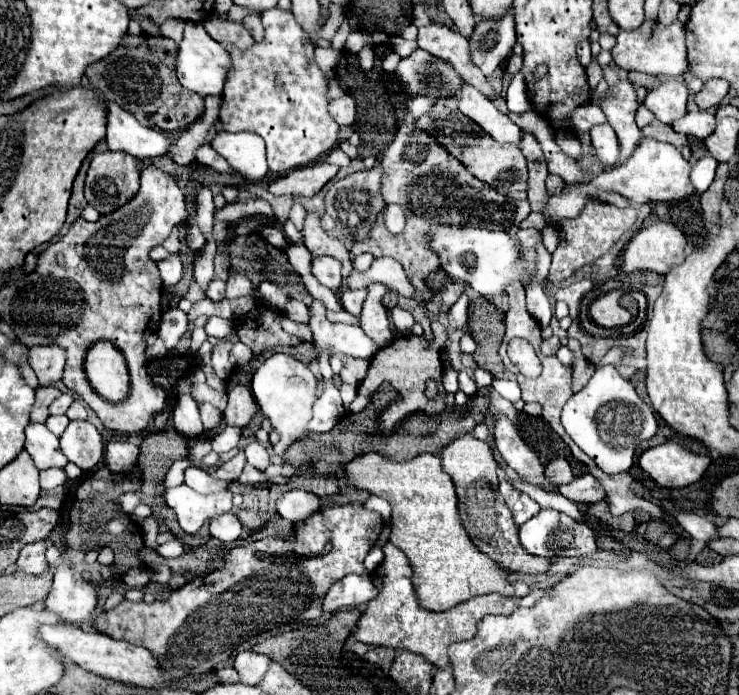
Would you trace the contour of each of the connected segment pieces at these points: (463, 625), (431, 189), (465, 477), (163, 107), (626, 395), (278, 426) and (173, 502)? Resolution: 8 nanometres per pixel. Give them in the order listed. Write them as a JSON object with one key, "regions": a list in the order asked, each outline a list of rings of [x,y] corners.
{"regions":[[[[392,543],[384,545],[384,561],[376,569],[376,575],[380,577],[382,585],[378,587],[380,593],[376,599],[372,599],[364,611],[364,615],[358,621],[356,627],[356,639],[368,645],[382,645],[382,647],[394,647],[394,649],[408,649],[412,653],[424,655],[432,665],[438,669],[448,667],[448,647],[456,641],[468,641],[476,635],[480,619],[486,615],[510,615],[518,607],[532,607],[540,597],[550,595],[550,589],[534,589],[526,597],[504,597],[496,593],[478,595],[464,603],[458,603],[456,607],[436,613],[428,611],[418,603],[414,585],[412,585],[412,567],[408,557],[394,547]]],[[[410,113],[404,117],[394,141],[390,143],[390,147],[384,151],[382,155],[382,167],[384,167],[384,181],[382,181],[382,197],[386,203],[398,203],[404,213],[406,213],[406,227],[402,233],[392,235],[386,229],[384,223],[384,213],[378,215],[376,225],[370,231],[368,241],[364,243],[354,243],[352,245],[352,253],[360,255],[360,253],[372,253],[374,257],[392,257],[398,263],[402,263],[408,279],[412,281],[412,285],[416,289],[420,289],[422,299],[428,301],[432,297],[430,289],[424,285],[424,279],[428,273],[436,271],[440,267],[440,259],[436,255],[436,251],[432,251],[432,247],[428,247],[428,231],[436,225],[458,225],[458,227],[484,227],[490,231],[514,231],[518,229],[518,225],[526,219],[526,215],[530,213],[530,205],[516,201],[516,205],[510,205],[508,197],[500,195],[494,191],[494,187],[488,187],[486,183],[480,183],[480,179],[476,179],[456,157],[448,155],[448,151],[444,151],[444,147],[440,147],[440,143],[436,143],[432,139],[432,135],[428,135],[426,131],[420,131],[416,127],[416,117],[412,117]]],[[[466,433],[458,437],[456,441],[452,441],[450,445],[446,445],[440,457],[442,457],[442,469],[448,471],[448,475],[452,477],[456,485],[462,521],[474,545],[480,547],[482,553],[492,557],[506,571],[520,571],[520,573],[530,573],[530,575],[548,573],[552,565],[550,559],[528,555],[528,551],[520,547],[518,527],[498,491],[498,463],[492,455],[490,445],[486,441],[476,439],[472,433]]],[[[126,35],[116,51],[98,63],[88,65],[86,75],[94,89],[102,91],[112,103],[120,103],[120,107],[132,113],[142,125],[158,127],[162,131],[180,131],[202,117],[204,99],[194,91],[180,87],[180,81],[176,79],[176,51],[178,47],[172,39]]],[[[596,365],[588,385],[564,405],[562,425],[572,441],[608,475],[628,471],[634,463],[636,447],[652,439],[658,429],[652,407],[640,399],[632,383],[624,379],[614,365]]],[[[274,353],[256,369],[252,377],[252,391],[260,411],[266,419],[270,419],[272,429],[280,433],[280,441],[274,445],[274,451],[278,455],[284,455],[284,451],[294,441],[302,439],[304,435],[310,435],[308,423],[312,419],[314,401],[318,399],[318,379],[306,363],[284,353]]],[[[188,485],[172,487],[166,491],[166,503],[182,519],[182,529],[186,533],[196,533],[206,521],[228,513],[232,509],[232,491],[202,495],[192,491]]]]}

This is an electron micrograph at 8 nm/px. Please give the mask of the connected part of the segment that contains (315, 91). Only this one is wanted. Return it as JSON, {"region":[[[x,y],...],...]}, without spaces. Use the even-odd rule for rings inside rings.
{"region":[[[272,7],[270,11],[262,13],[264,23],[264,39],[254,43],[250,49],[240,51],[238,47],[228,47],[228,55],[232,59],[232,69],[228,71],[224,93],[222,93],[222,107],[220,107],[220,121],[224,131],[252,131],[266,141],[266,157],[268,167],[272,173],[288,173],[298,167],[306,167],[314,163],[320,155],[332,151],[338,143],[340,125],[328,115],[328,79],[320,71],[314,61],[314,45],[296,23],[292,11],[284,11]]]}

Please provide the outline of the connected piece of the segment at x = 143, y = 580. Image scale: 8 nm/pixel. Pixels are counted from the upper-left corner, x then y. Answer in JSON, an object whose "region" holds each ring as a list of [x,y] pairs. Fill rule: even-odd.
{"region":[[[132,568],[123,576],[129,588],[143,588],[150,581],[150,574],[145,568]]]}

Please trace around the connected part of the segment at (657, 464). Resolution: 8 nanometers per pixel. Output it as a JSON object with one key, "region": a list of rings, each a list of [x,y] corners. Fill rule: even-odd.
{"region":[[[668,441],[640,455],[640,467],[662,487],[682,489],[702,479],[710,465],[708,455],[696,455],[682,443]]]}

